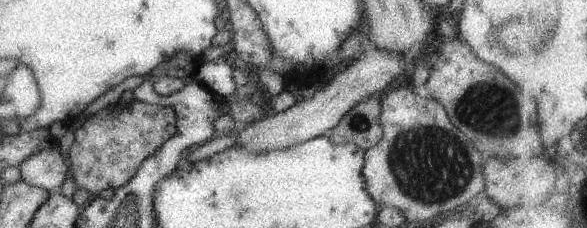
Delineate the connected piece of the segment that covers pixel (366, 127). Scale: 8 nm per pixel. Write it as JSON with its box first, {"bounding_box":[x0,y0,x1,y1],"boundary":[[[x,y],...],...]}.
{"bounding_box":[329,96,382,150],"boundary":[[[369,96],[352,105],[341,119],[330,129],[329,138],[333,144],[347,142],[366,150],[374,146],[382,136],[378,115],[380,97]]]}

